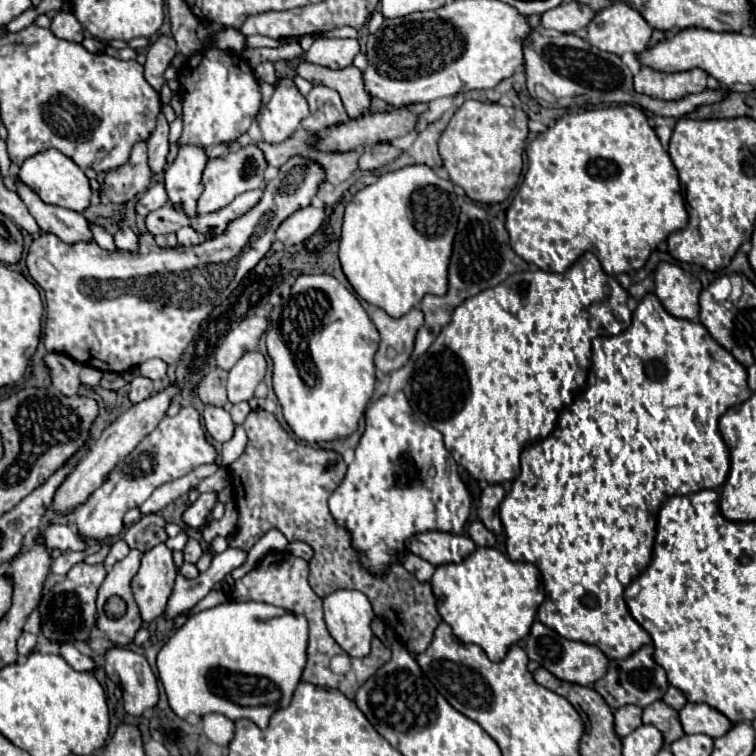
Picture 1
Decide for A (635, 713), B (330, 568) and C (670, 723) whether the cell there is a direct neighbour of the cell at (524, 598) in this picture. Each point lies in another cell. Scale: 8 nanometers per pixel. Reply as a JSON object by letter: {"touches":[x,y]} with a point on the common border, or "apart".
{"A":"apart","B":{"touches":[435,601]},"C":"apart"}

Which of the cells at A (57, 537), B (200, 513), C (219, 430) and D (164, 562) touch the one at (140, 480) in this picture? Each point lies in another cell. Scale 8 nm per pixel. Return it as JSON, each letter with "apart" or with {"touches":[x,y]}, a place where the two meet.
{"A":{"touches":[77,531]},"B":"apart","C":{"touches":[204,428]},"D":"apart"}

